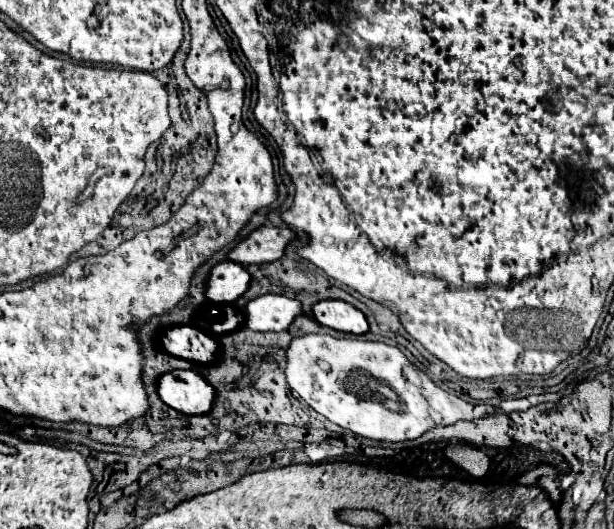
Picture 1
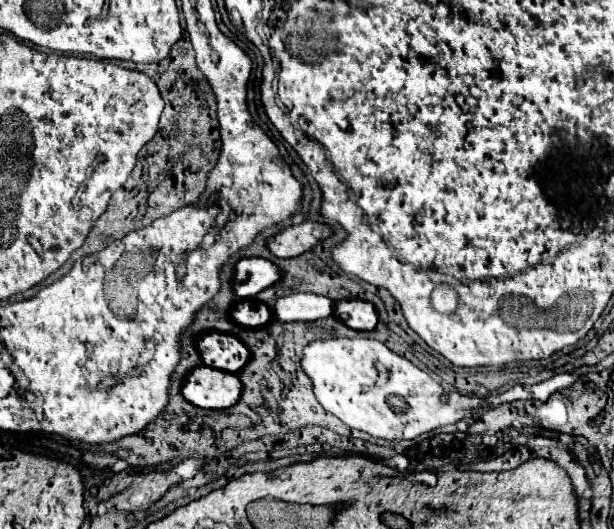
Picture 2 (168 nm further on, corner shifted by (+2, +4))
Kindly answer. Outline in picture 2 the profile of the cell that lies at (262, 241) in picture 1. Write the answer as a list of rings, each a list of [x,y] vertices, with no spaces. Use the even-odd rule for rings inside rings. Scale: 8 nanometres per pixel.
[[[305,221],[301,225],[293,225],[285,229],[283,233],[275,235],[273,239],[269,239],[267,245],[275,257],[289,259],[289,257],[299,257],[307,251],[313,251],[313,247],[325,241],[331,233],[333,229],[329,225]]]

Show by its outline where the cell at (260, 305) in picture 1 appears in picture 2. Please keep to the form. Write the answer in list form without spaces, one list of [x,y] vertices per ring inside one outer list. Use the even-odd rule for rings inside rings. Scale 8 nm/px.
[[[293,293],[271,303],[277,321],[317,321],[331,317],[335,301],[315,293]]]

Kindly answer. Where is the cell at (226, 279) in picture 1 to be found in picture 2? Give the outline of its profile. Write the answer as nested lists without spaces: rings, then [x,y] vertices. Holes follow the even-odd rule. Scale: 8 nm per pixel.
[[[263,257],[241,259],[235,269],[235,295],[253,297],[283,277],[279,265]]]

